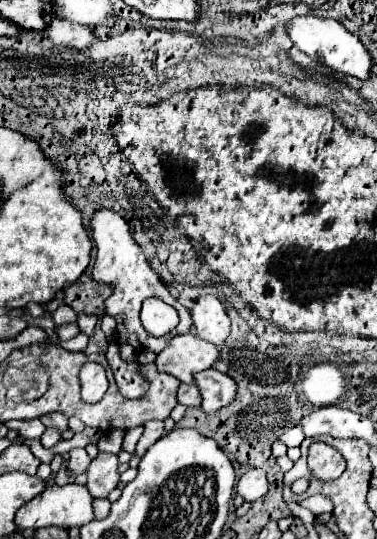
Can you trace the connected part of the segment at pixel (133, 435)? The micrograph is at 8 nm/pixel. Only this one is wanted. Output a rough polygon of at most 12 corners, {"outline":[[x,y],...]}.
{"outline":[[143,427],[125,433],[123,449],[135,453]]}

